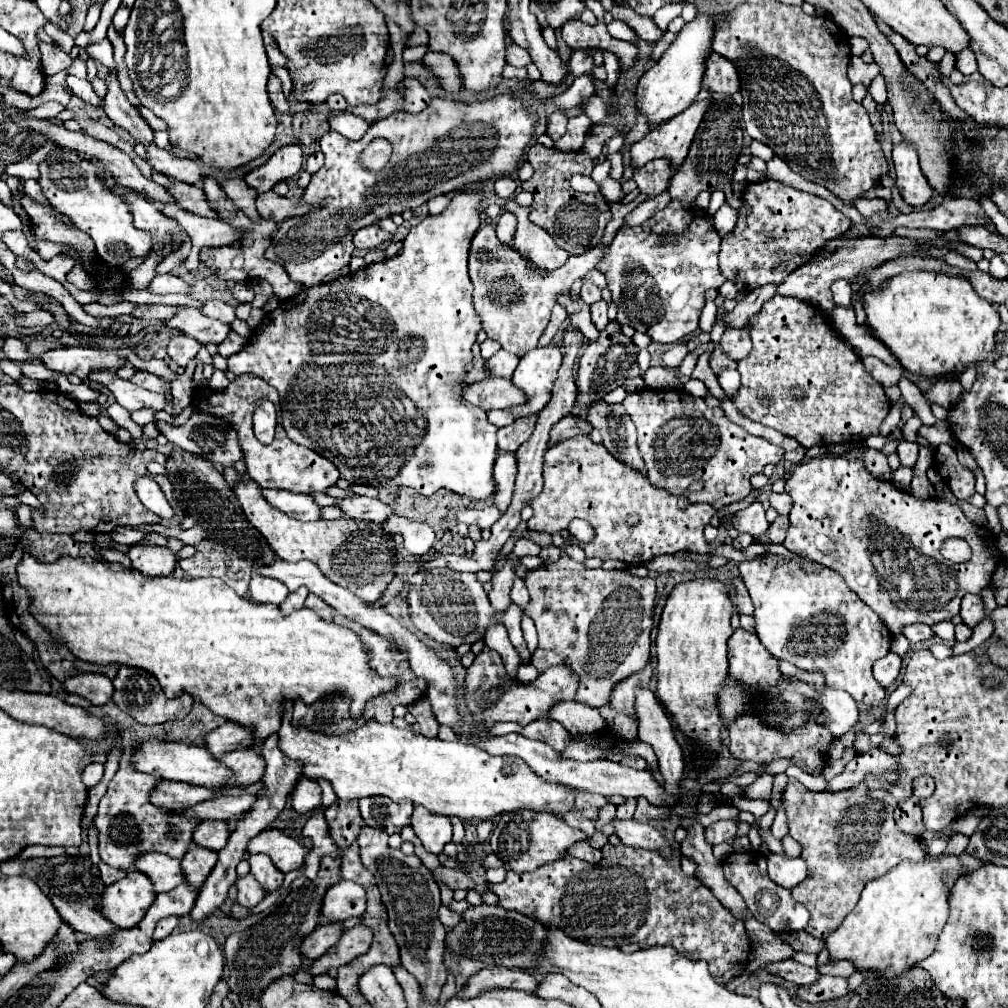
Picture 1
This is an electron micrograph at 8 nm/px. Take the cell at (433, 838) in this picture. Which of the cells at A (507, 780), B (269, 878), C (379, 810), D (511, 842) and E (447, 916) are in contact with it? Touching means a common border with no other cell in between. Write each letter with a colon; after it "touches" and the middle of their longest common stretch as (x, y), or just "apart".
A: touches (432, 812)
B: apart
C: touches (410, 815)
D: apart
E: apart

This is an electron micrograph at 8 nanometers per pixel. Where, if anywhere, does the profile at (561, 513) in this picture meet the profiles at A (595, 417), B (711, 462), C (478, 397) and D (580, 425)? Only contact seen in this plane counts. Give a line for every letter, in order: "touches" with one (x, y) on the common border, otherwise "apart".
A: touches (620, 460)
B: touches (659, 487)
C: apart
D: touches (568, 438)

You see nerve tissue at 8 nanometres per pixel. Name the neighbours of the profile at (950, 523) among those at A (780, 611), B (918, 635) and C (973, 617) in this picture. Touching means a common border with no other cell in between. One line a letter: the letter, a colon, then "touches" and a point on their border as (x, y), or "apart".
A: touches (859, 597)
B: touches (914, 623)
C: touches (964, 597)

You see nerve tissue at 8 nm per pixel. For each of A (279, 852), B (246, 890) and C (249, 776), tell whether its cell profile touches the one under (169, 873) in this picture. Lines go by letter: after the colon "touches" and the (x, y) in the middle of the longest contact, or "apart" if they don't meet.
A: apart
B: apart
C: apart

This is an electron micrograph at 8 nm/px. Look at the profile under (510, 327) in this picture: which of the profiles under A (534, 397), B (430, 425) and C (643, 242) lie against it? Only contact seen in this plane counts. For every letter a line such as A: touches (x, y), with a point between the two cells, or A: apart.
A: touches (529, 350)
B: touches (471, 280)
C: touches (607, 243)

